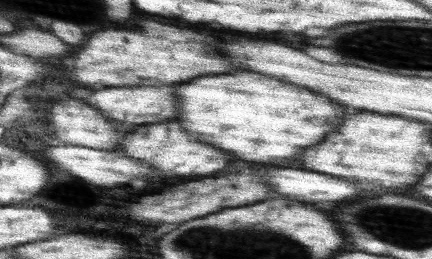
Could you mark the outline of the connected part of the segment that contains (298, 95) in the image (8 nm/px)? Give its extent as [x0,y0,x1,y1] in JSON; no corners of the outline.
[178,71,346,161]

